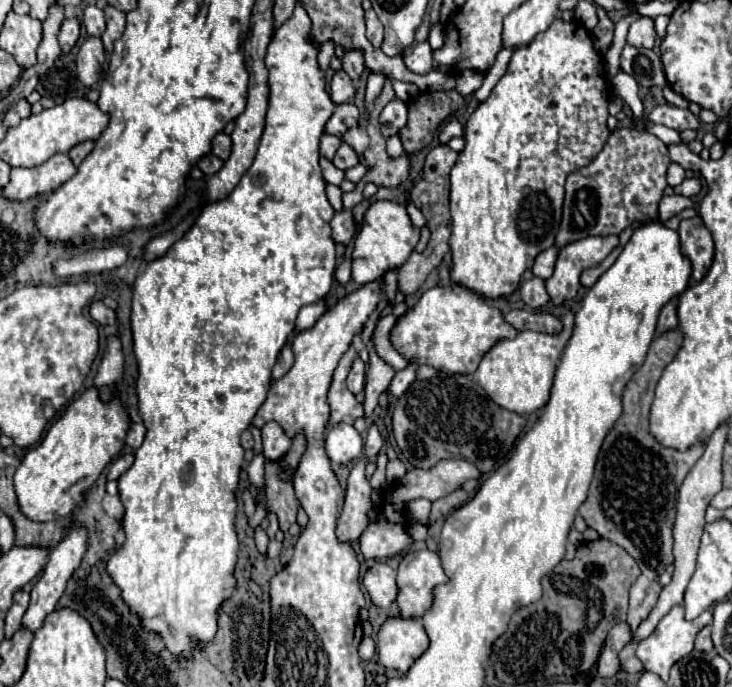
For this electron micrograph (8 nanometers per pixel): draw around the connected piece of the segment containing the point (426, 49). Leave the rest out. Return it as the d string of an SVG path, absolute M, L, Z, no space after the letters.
M419 42L411 54L403 56L405 66L415 74L427 74L433 68L433 48L429 42Z

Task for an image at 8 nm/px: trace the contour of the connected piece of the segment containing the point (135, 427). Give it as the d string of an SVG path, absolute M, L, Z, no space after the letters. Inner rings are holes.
M131 424L129 432L127 432L127 438L125 438L127 446L131 446L133 450L137 450L137 448L143 444L145 432L147 432L147 430L145 430L145 426L143 426L143 424Z

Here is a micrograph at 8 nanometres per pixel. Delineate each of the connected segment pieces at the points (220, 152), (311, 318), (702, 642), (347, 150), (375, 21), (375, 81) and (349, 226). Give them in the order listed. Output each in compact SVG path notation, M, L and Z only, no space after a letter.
M219 132L215 138L213 138L213 150L211 150L215 156L219 156L221 160L227 160L229 154L231 154L231 136Z
M319 300L317 304L309 304L309 306L305 306L305 308L299 312L299 316L297 316L295 332L305 330L305 328L311 328L311 326L315 324L315 320L317 320L325 310L327 310L327 306L325 306L323 300Z
M705 626L695 640L695 650L703 650L703 652L711 652L713 650L713 642L711 642L711 626Z
M343 142L343 144L339 146L335 158L333 158L333 164L335 164L337 168L341 168L341 170L347 170L347 168L355 166L357 162L359 162L359 156L355 154L355 150L353 150L349 144Z
M367 10L365 12L365 22L367 22L367 38L373 46L381 46L383 42L383 26L381 26L381 20L377 18L377 14L373 10Z
M369 72L369 80L367 80L367 94L365 94L365 100L367 102L373 102L381 88L383 88L383 82L385 82L385 74L377 74L377 72Z
M339 212L331 220L331 236L335 244L349 244L355 234L355 222L351 212Z

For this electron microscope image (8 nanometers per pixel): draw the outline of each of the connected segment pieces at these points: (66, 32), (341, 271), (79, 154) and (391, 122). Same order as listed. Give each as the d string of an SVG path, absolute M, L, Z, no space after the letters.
M65 18L59 30L59 46L63 54L69 54L69 50L75 46L79 38L79 22L77 18Z
M343 260L337 270L335 270L335 278L341 286L345 286L351 280L351 260Z
M85 140L85 142L81 142L69 150L69 158L73 160L75 166L79 166L81 160L91 152L91 148L93 148L93 140Z
M389 102L381 112L381 134L385 138L397 136L407 122L407 106L403 102Z

